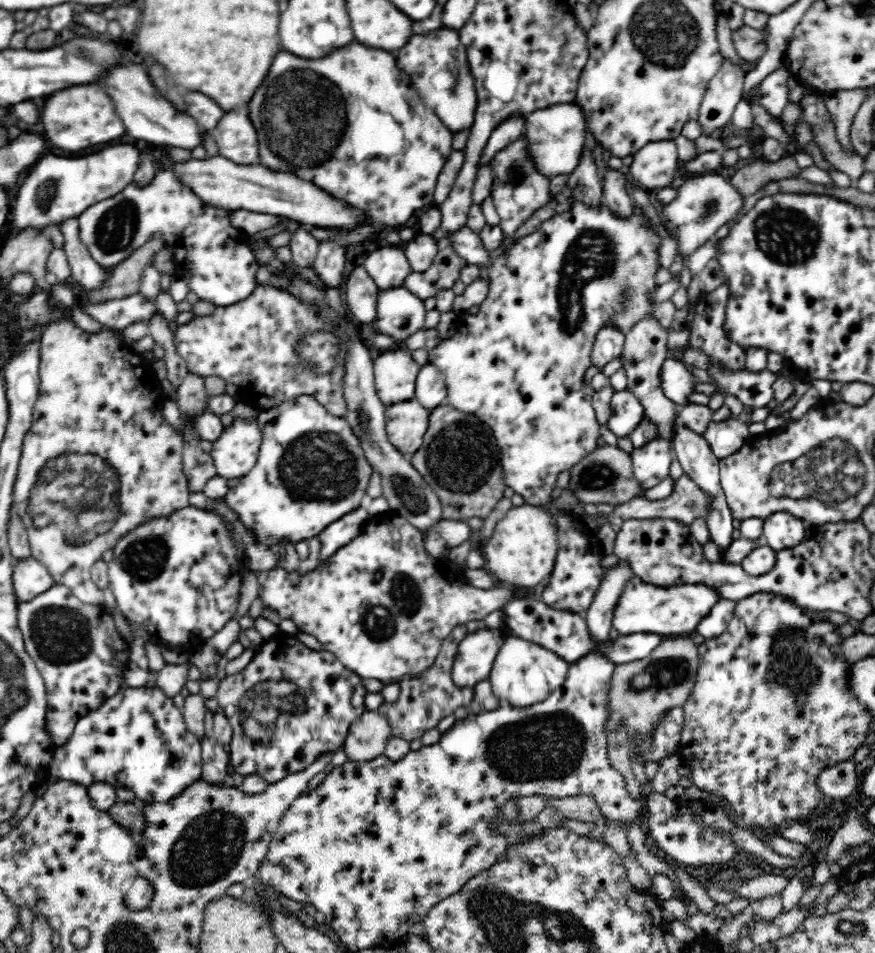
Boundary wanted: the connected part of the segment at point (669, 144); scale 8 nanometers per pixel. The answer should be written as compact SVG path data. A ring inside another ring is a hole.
M663 140L660 142L648 143L638 152L635 152L633 157L634 161L626 172L635 184L647 191L670 187L676 177L676 173L680 169L675 141Z

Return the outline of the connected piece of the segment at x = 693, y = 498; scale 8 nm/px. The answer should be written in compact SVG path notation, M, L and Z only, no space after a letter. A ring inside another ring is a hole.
M684 473L675 480L674 490L664 500L648 500L636 497L622 504L613 505L610 516L622 520L647 518L673 518L686 526L698 516L706 515L708 499L702 489Z

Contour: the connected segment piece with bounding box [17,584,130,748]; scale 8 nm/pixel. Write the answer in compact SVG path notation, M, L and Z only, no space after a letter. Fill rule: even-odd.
M52 584L46 592L17 605L17 621L25 642L25 650L34 659L46 686L48 712L44 727L55 748L68 742L76 723L90 712L96 712L108 698L118 694L124 687L123 673L130 662L126 646L130 644L124 644L124 648L120 650L108 650L106 646L112 638L108 636L108 630L102 624L102 616L101 605L86 604L76 598L68 587L58 584Z

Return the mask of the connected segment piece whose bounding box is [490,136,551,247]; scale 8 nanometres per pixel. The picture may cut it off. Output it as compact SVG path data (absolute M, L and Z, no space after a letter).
M522 136L498 152L492 161L494 176L490 198L494 203L496 213L500 216L499 226L506 237L502 247L510 244L514 231L518 230L518 227L524 224L534 212L551 202L550 180L536 171L529 154L524 151L526 148L524 144L526 144L526 137Z

